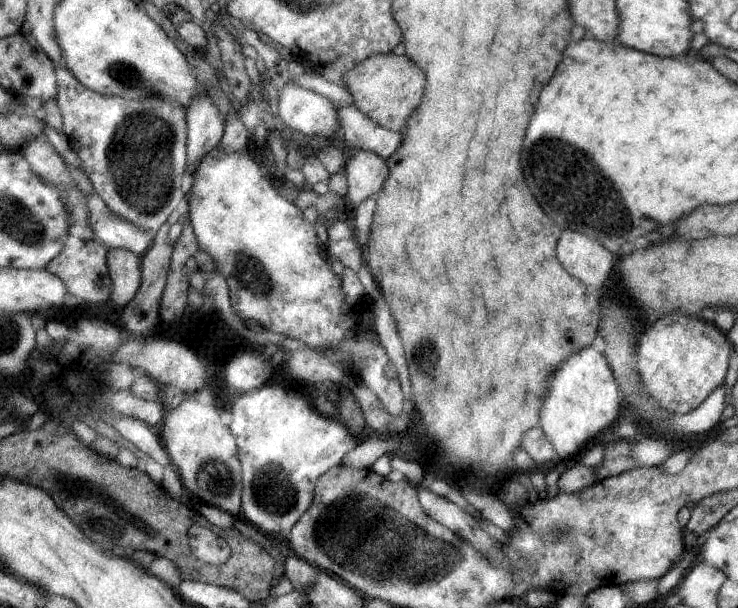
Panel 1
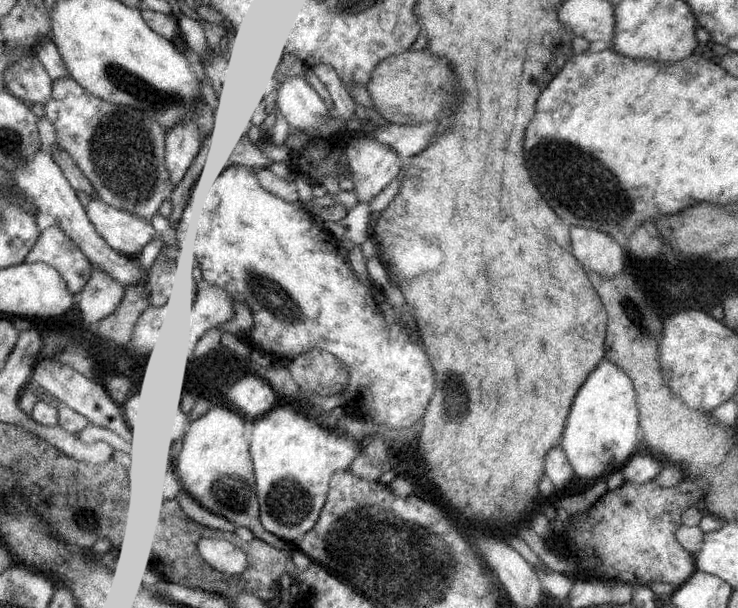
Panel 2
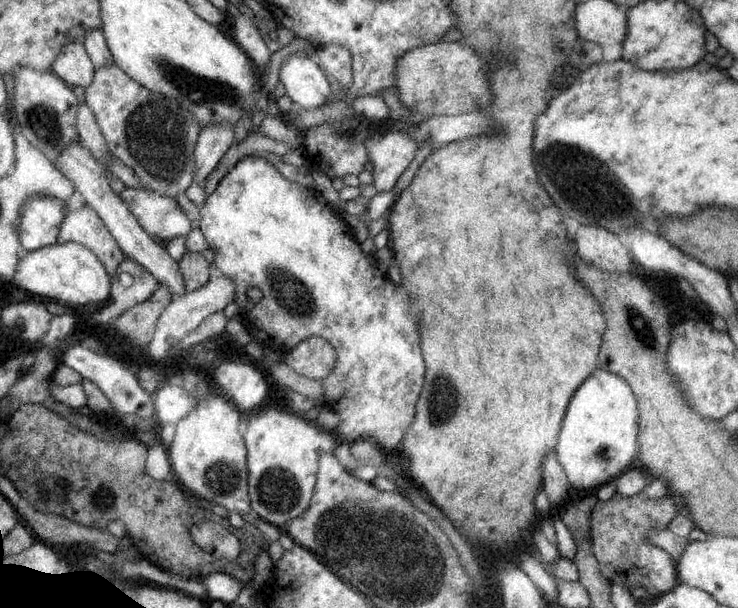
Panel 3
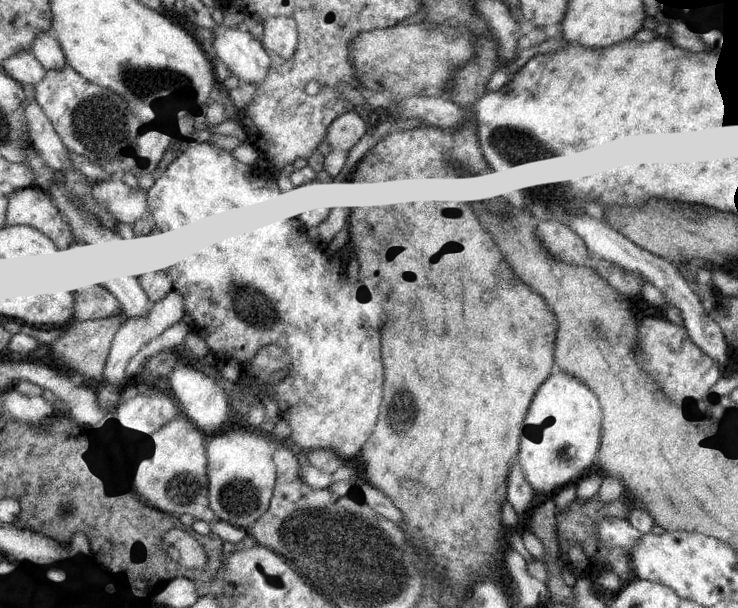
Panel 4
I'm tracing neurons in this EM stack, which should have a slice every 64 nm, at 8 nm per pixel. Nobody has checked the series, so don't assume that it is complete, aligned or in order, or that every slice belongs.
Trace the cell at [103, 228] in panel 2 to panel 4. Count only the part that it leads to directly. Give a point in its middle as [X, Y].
[128, 205]

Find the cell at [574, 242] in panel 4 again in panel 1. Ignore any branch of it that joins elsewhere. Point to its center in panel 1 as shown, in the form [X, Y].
[591, 263]

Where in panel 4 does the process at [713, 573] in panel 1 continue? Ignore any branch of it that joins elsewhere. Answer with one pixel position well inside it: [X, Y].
[640, 601]

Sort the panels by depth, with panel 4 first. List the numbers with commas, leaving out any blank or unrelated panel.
4, 3, 2, 1

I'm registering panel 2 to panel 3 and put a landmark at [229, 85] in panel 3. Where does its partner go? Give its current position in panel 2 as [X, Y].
[182, 93]

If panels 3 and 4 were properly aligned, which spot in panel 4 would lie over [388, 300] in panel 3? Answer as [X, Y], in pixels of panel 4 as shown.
[347, 305]

